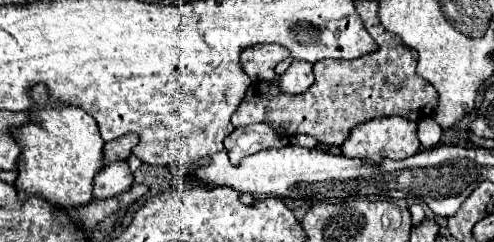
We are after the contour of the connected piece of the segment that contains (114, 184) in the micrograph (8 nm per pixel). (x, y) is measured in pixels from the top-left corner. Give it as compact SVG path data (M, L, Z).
M115 162L111 166L105 166L95 176L95 198L111 198L119 192L125 192L133 184L133 176L129 172L127 162Z

